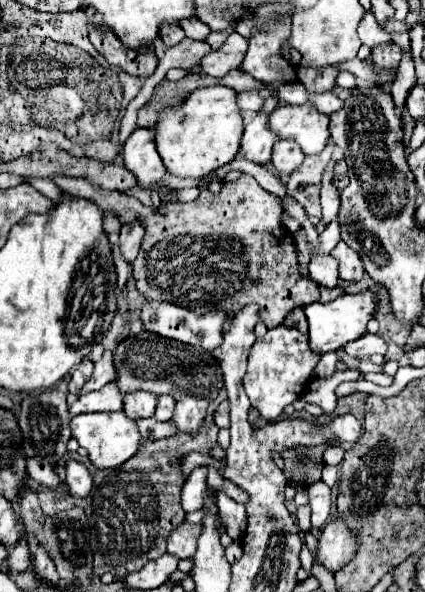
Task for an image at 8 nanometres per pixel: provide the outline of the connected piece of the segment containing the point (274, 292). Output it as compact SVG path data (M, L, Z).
M243 174L233 184L223 184L223 190L219 194L201 190L199 198L193 202L187 202L187 204L173 202L173 204L161 204L157 208L143 206L141 200L121 192L93 188L89 186L87 180L71 180L65 176L55 176L53 182L61 186L61 190L73 196L81 196L95 202L101 210L113 210L119 216L119 220L125 224L143 222L145 236L141 242L139 256L131 264L137 290L147 300L171 302L195 314L205 314L209 310L221 308L227 314L223 324L223 334L229 332L235 314L241 312L247 304L257 304L259 320L265 322L267 328L273 328L273 326L279 326L293 308L317 302L319 299L317 282L299 272L297 248L293 244L295 240L281 224L281 214L283 214L281 198L263 190L251 174Z

